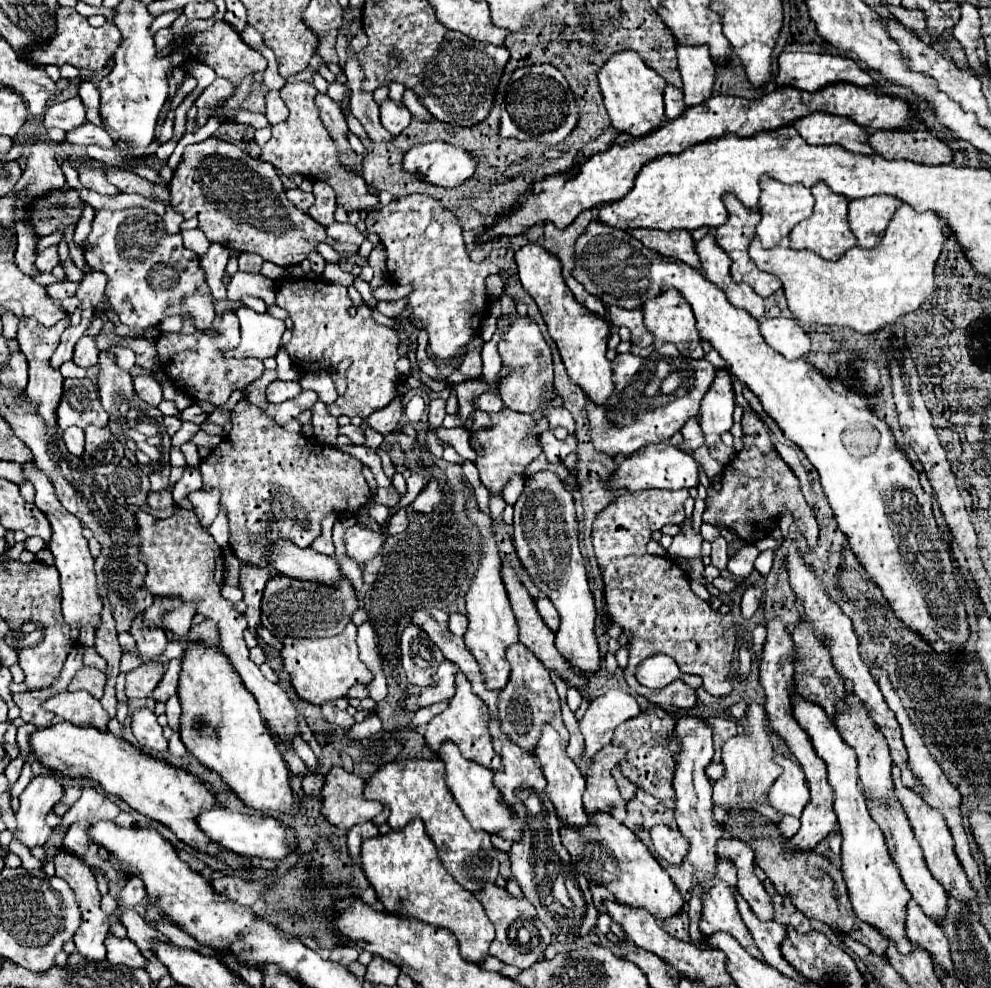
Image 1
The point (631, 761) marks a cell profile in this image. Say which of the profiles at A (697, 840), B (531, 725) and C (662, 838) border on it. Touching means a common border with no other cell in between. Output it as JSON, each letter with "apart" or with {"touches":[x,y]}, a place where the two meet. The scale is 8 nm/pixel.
{"A":{"touches":[674,760]},"B":"apart","C":"apart"}

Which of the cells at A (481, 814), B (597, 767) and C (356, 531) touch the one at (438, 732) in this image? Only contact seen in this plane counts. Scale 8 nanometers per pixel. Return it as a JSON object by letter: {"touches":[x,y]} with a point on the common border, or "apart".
{"A":{"touches":[462,754]},"B":"apart","C":"apart"}

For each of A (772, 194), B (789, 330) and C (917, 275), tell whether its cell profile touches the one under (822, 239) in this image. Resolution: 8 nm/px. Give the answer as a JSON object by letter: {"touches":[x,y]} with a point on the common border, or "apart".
{"A":{"touches":[807,217]},"B":"apart","C":{"touches":[818,253]}}

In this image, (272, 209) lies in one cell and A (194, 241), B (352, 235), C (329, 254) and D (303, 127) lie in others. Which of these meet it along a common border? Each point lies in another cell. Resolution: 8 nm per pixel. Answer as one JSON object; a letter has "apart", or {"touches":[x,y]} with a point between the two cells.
{"A":{"touches":[204,234]},"B":{"touches":[337,241]},"C":{"touches":[330,246]},"D":{"touches":[270,163]}}

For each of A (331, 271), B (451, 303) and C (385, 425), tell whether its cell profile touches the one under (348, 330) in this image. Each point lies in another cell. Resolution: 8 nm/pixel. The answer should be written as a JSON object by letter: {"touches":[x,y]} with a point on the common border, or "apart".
{"A":{"touches":[334,283]},"B":"apart","C":{"touches":[382,408]}}

